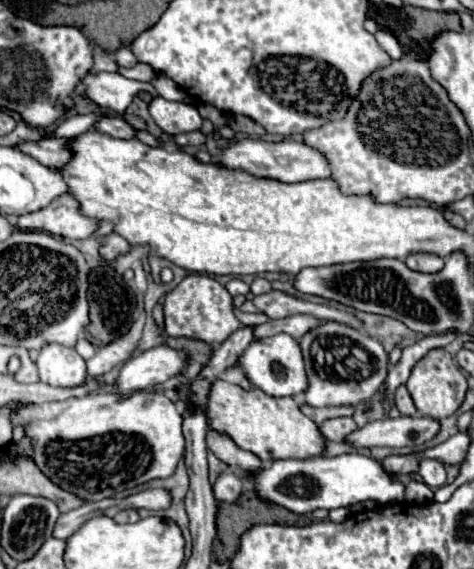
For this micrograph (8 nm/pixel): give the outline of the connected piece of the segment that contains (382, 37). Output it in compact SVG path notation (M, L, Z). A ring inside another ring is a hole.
M380 30L380 32L376 32L376 40L378 40L378 44L380 44L394 60L402 58L402 50L400 50L400 46L398 46L398 42L394 40L392 34L386 34L384 30Z

